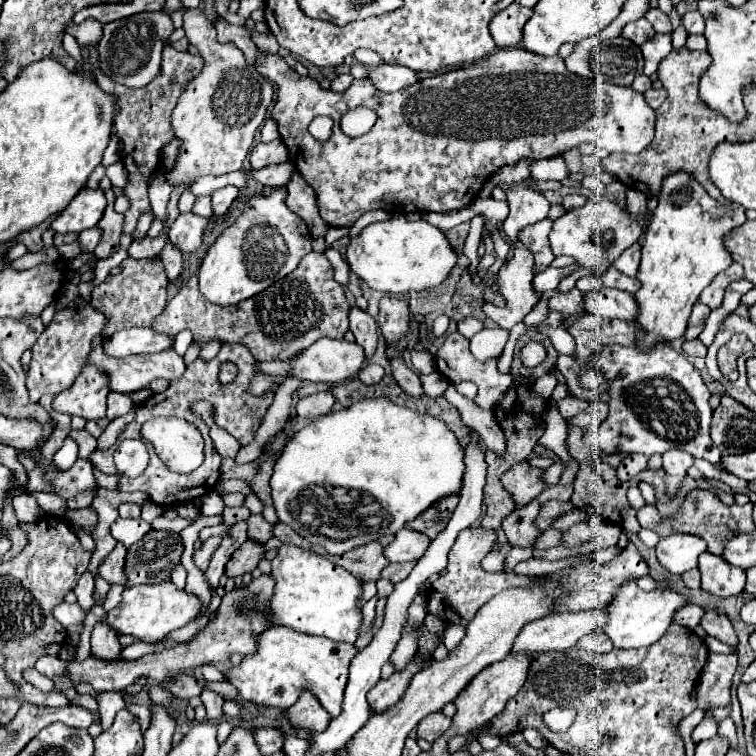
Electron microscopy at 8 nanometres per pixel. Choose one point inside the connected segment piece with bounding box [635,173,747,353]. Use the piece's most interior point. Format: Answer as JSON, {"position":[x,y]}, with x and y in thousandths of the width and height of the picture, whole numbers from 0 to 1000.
{"position":[903,329]}

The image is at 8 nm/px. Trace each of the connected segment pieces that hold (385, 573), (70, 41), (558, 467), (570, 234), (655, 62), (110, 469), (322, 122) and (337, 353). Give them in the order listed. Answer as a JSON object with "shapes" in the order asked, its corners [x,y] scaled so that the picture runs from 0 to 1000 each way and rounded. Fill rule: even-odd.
{"shapes":[[[[541,742],[541,745],[517,745],[517,747],[512,747],[507,753],[504,765],[515,766],[517,771],[528,771],[528,769],[533,769],[544,758],[546,750],[549,750],[549,742]]],[[[87,42],[86,46],[83,48],[82,57],[89,70],[101,79],[102,82],[101,93],[108,94],[110,78],[108,78],[106,63],[101,52],[94,45]]],[[[742,610],[735,611],[720,623],[717,634],[725,646],[738,640],[737,638],[741,635],[742,626],[747,620],[747,615],[749,614]]],[[[779,261],[771,274],[750,279],[734,290],[726,319],[734,337],[753,337],[769,353],[787,356],[790,348],[813,345],[832,324],[843,321],[848,311],[848,300],[832,287],[829,276],[819,274],[806,261]]],[[[869,44],[861,54],[856,54],[848,67],[851,67],[851,78],[853,78],[853,99],[864,99],[872,89],[872,83],[877,81],[877,75],[882,75],[888,70],[888,46],[877,46]]],[[[152,591],[149,594],[142,594],[142,597],[123,597],[120,602],[118,602],[118,607],[120,607],[120,612],[126,615],[126,620],[131,620],[134,626],[144,626],[144,628],[152,628],[155,626],[155,620],[152,620],[152,612],[149,612],[149,597],[152,597]]],[[[425,152],[425,155],[417,155],[417,157],[411,160],[411,165],[409,165],[409,176],[411,176],[417,184],[430,187],[430,184],[438,181],[438,168],[440,168],[438,155]]],[[[422,448],[396,467],[385,483],[385,496],[411,507],[451,507],[467,499],[483,478],[480,462],[472,454]]]]}

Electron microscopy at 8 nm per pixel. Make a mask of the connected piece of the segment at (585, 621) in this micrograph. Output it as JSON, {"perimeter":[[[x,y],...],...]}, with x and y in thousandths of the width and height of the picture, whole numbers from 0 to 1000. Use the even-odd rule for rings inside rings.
{"perimeter":[[[779,806],[779,808],[769,808],[769,811],[737,811],[737,813],[724,813],[724,816],[708,819],[689,832],[687,843],[681,843],[676,866],[697,864],[705,872],[713,864],[747,861],[747,858],[758,856],[771,840],[782,840],[790,832],[790,827],[798,827],[800,816],[803,816],[803,811],[798,811],[795,806]]]}

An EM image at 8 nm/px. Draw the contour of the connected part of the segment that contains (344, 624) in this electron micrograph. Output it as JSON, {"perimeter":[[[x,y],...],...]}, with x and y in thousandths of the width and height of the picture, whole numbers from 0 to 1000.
{"perimeter":[[[372,721],[358,739],[358,763],[364,766],[364,784],[356,795],[361,827],[374,827],[406,840],[427,840],[440,848],[470,851],[480,821],[478,808],[472,808],[478,771],[462,755],[414,729]]]}

